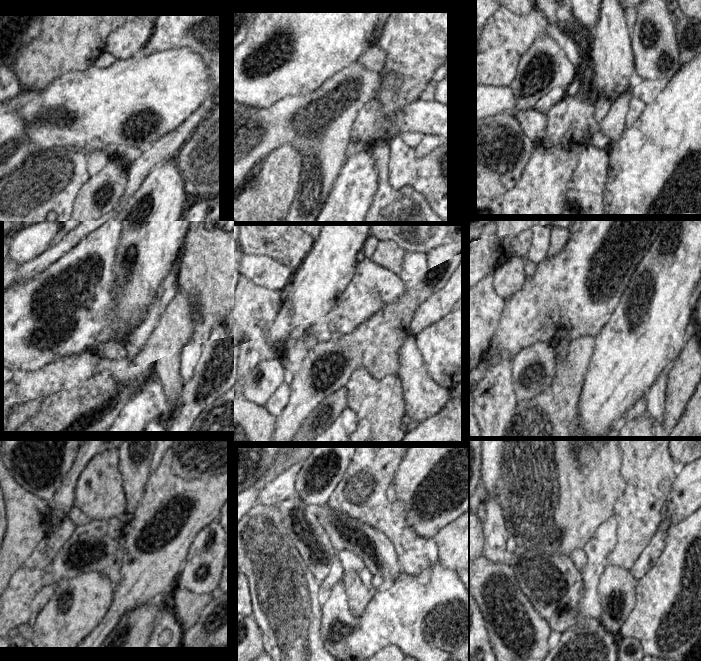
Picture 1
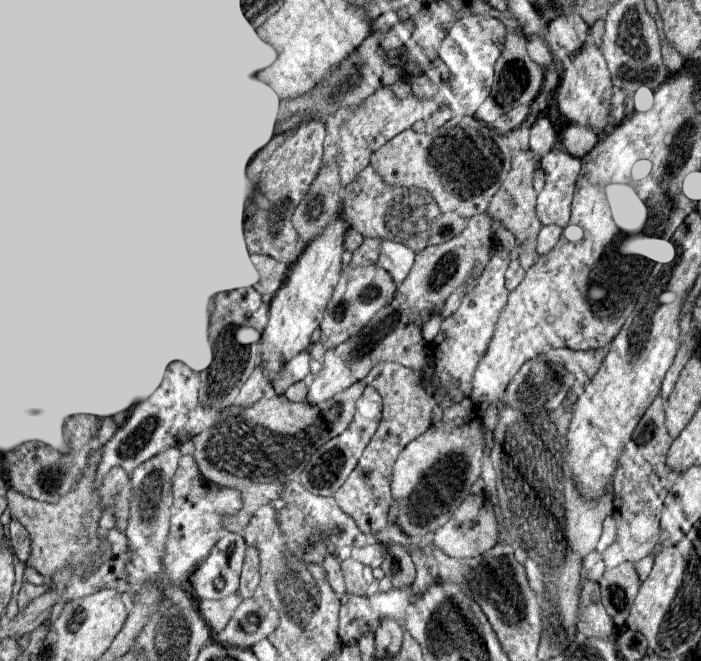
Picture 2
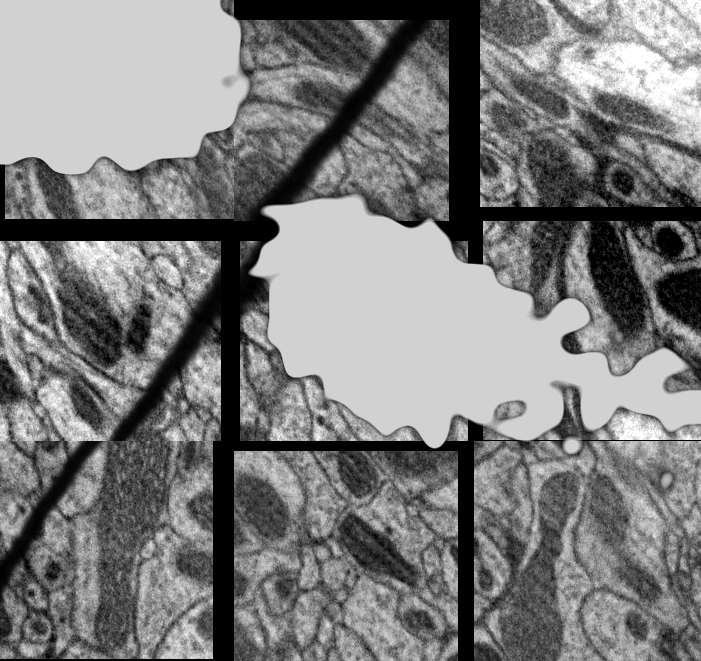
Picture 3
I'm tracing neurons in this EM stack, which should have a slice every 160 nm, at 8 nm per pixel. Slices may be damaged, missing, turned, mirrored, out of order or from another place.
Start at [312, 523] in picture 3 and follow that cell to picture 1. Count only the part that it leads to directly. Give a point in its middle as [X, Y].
[379, 406]

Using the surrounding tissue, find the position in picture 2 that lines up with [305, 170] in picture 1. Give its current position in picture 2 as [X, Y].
[313, 161]

